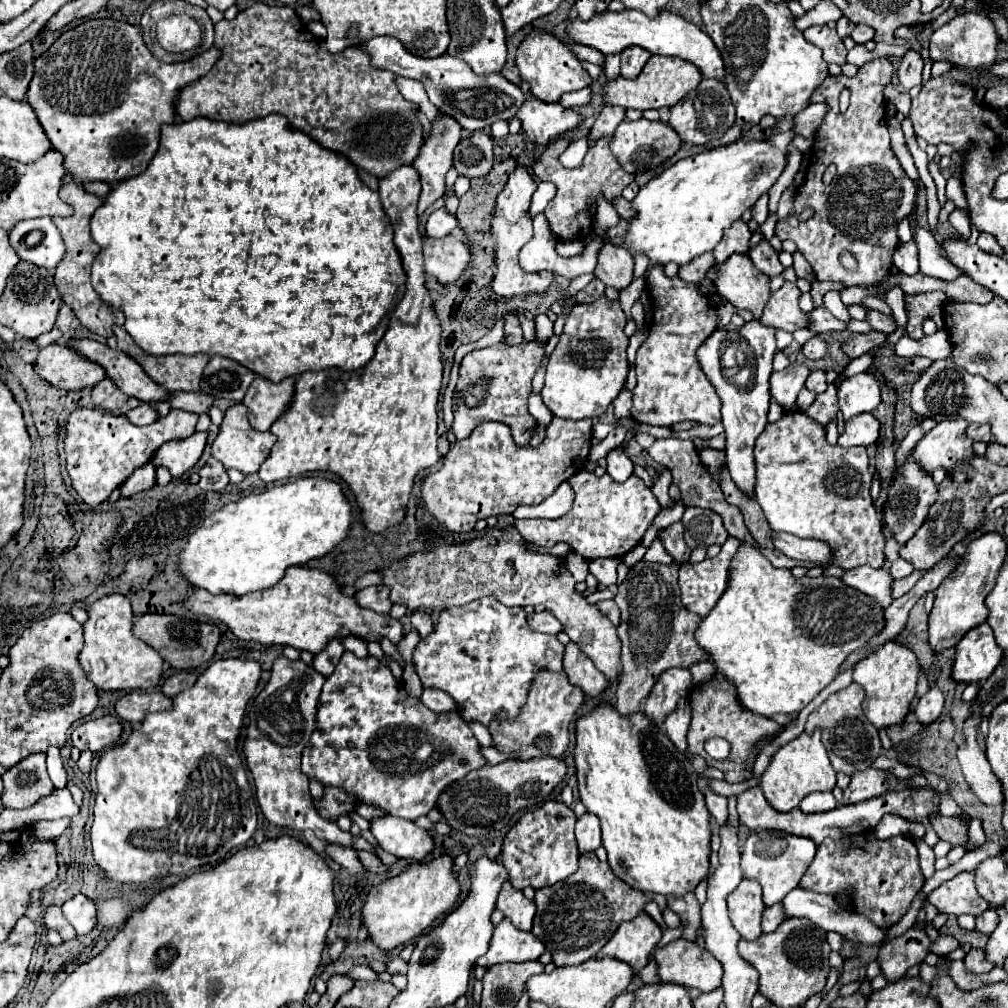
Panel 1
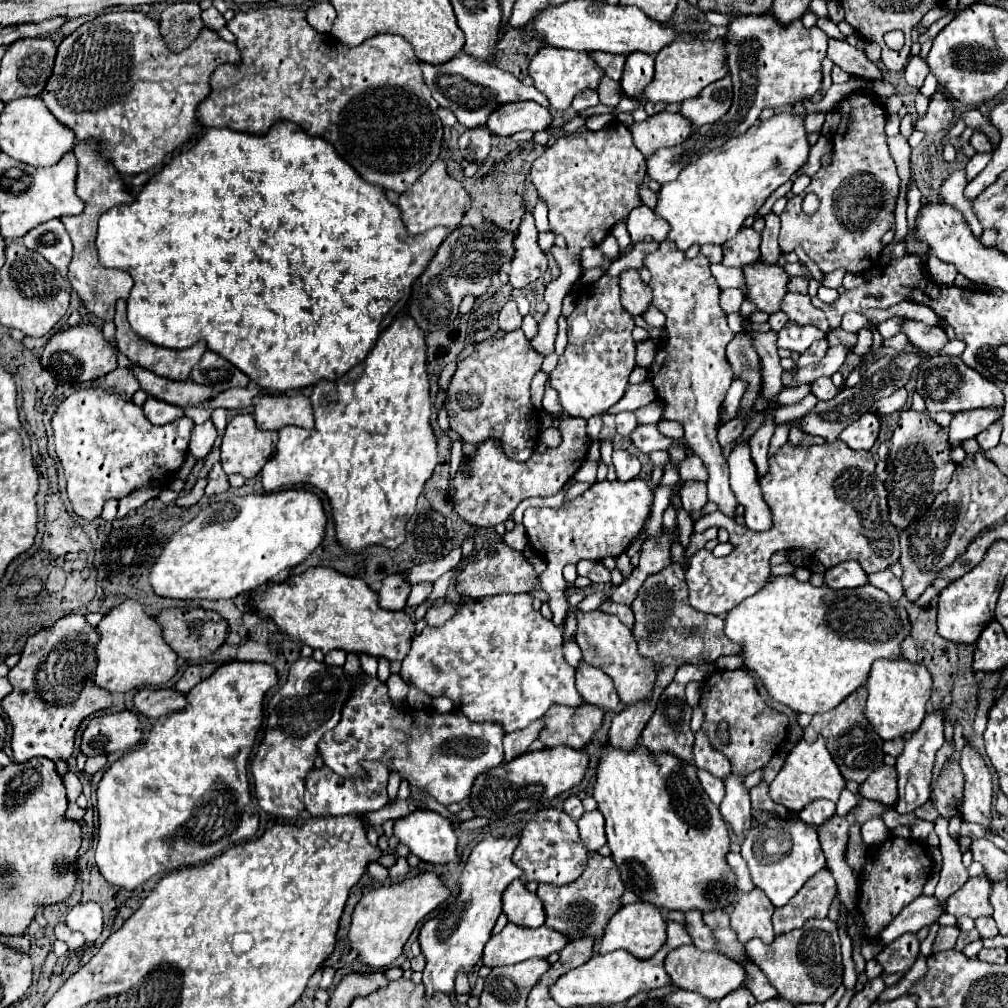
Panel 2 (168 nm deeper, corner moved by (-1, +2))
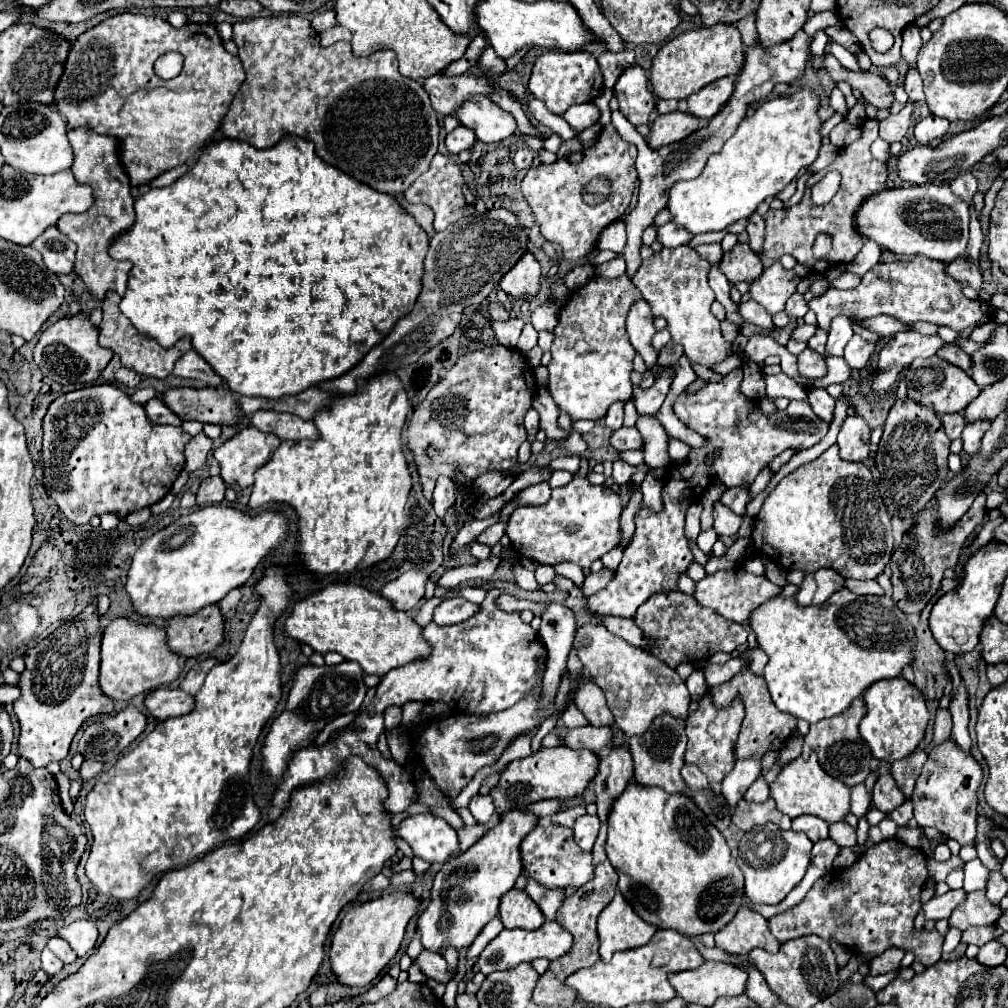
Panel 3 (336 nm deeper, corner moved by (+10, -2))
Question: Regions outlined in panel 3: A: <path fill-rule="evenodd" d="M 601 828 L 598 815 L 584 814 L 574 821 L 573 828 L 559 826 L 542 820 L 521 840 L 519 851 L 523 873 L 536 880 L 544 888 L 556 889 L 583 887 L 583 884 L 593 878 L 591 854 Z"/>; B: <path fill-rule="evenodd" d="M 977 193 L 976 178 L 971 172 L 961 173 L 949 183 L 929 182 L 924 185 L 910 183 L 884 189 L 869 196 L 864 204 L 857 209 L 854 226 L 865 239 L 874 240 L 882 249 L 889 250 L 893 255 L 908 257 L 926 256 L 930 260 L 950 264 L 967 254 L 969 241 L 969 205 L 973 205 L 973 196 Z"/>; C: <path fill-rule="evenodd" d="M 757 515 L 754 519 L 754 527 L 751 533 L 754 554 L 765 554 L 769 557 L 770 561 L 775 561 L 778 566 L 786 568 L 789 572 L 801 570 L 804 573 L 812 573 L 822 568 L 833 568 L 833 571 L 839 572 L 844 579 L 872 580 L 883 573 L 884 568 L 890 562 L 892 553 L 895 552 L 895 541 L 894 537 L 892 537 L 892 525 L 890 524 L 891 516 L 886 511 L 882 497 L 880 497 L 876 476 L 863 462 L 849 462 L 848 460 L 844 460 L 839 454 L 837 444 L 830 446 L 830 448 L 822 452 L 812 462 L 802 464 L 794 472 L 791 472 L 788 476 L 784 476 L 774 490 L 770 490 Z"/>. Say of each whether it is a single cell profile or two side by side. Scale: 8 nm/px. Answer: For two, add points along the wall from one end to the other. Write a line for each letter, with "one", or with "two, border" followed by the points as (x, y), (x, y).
A: two, border (572, 829), (574, 841), (586, 852), (590, 853)
B: two, border (949, 183), (950, 189), (968, 205)
C: one

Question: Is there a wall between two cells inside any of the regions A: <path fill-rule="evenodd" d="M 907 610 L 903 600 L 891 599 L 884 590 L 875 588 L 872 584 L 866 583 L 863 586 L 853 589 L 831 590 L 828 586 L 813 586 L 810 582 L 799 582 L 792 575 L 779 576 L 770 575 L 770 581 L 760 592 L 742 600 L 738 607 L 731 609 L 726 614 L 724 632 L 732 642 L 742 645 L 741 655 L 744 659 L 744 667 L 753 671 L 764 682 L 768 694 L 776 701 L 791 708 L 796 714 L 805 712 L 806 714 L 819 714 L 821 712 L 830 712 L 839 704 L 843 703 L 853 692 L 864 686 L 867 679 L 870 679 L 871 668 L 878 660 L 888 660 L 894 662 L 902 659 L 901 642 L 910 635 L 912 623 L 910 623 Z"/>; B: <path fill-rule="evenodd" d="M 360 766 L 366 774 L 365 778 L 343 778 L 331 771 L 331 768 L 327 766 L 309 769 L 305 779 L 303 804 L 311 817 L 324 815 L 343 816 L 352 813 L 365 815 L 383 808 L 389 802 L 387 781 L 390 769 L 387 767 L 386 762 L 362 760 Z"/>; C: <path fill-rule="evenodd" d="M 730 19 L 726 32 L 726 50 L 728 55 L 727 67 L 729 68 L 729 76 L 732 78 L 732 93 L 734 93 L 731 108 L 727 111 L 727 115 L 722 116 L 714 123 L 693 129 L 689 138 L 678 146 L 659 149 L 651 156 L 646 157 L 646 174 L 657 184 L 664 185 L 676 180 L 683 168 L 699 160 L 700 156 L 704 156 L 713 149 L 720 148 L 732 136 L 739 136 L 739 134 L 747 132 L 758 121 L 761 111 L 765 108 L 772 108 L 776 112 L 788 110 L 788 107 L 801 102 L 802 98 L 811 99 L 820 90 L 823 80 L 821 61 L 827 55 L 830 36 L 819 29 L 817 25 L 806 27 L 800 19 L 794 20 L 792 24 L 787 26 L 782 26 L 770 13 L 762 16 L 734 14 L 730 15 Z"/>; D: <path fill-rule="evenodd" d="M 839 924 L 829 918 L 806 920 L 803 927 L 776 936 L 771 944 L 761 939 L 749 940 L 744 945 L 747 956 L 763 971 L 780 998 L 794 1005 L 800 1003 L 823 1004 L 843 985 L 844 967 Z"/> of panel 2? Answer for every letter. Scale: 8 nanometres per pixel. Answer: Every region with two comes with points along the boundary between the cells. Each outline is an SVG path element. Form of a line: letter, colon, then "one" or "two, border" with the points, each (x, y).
A: one
B: one
C: one
D: one

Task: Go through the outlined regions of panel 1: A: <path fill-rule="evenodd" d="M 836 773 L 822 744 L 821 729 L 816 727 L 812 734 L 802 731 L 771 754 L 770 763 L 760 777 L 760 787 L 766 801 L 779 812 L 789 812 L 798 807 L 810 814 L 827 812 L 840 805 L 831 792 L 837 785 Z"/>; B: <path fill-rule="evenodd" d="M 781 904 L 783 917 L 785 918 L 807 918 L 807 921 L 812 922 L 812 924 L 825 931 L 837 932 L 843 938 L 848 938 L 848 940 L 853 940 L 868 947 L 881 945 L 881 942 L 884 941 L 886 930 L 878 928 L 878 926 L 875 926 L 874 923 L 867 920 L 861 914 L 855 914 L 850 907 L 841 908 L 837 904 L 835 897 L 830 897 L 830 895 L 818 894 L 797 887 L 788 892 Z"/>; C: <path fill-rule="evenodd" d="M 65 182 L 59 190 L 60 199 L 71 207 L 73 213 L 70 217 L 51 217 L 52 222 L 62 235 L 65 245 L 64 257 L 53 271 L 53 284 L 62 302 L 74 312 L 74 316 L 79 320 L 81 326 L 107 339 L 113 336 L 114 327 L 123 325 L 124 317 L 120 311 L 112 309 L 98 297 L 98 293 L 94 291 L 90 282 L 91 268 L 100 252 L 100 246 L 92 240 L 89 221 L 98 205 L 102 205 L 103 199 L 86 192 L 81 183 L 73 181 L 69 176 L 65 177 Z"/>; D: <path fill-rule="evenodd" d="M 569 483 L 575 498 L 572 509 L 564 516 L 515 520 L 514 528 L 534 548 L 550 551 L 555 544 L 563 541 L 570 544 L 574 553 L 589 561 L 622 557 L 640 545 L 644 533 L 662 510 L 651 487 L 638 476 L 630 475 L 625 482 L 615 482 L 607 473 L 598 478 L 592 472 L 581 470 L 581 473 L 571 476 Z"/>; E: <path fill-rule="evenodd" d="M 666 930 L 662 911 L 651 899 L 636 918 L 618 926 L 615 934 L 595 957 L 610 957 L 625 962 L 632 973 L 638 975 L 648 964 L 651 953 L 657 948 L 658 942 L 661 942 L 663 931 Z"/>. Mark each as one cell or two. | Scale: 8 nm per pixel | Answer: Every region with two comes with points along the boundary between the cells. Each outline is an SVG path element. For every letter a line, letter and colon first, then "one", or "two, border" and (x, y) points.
A: two, border (830, 791), (812, 791), (799, 802), (799, 806)
B: one
C: one
D: one
E: two, border (643, 911), (653, 920), (663, 930)

